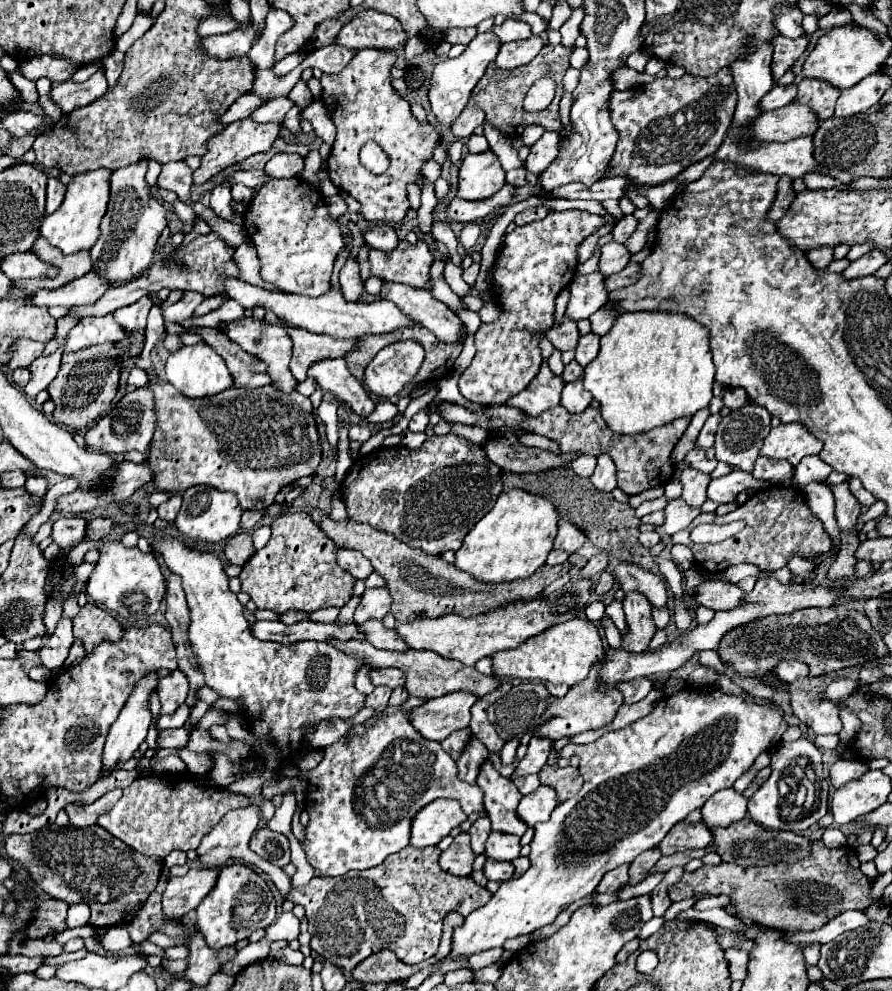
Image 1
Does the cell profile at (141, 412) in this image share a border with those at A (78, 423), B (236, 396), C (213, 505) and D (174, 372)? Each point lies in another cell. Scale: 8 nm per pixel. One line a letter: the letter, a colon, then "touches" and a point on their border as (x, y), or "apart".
A: touches (96, 420)
B: touches (154, 413)
C: apart
D: apart

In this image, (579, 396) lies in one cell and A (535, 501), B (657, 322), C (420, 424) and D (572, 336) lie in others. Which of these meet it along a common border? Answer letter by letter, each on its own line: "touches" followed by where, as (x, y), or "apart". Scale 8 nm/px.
A: apart
B: touches (586, 388)
C: apart
D: apart

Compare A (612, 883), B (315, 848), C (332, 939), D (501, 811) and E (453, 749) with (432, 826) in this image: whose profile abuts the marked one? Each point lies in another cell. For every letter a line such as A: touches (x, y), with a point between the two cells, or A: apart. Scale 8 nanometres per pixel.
A: apart
B: touches (427, 804)
C: touches (422, 848)
D: apart
E: apart

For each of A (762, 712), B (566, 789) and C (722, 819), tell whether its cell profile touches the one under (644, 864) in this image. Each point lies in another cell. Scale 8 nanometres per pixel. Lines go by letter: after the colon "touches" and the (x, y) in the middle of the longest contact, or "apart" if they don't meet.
A: touches (642, 852)
B: apart
C: apart

